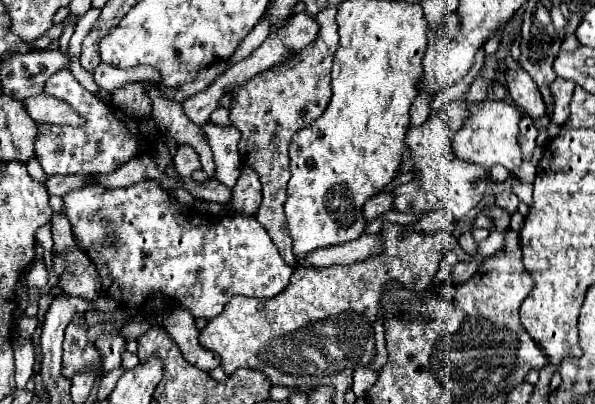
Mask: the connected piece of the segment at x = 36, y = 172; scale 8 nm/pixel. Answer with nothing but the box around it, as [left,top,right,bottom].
[26,158,46,182]

